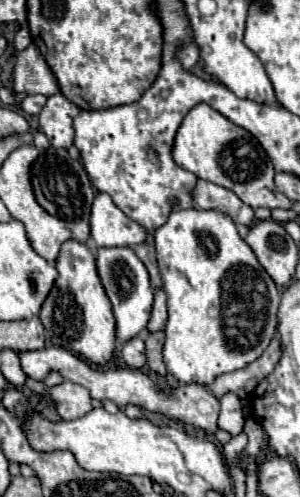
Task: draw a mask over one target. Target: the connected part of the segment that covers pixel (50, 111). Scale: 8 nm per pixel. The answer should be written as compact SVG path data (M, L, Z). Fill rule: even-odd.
M62 93L48 97L46 105L38 115L38 121L40 121L40 131L46 133L46 137L56 149L68 149L74 143L72 123L78 113L80 109L72 101L68 101Z

